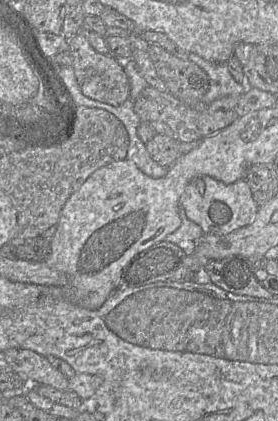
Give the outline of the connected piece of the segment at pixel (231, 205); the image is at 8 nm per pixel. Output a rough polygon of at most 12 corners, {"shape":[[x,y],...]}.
{"shape":[[209,176],[185,187],[180,206],[203,236],[223,236],[259,208],[245,178]]}

